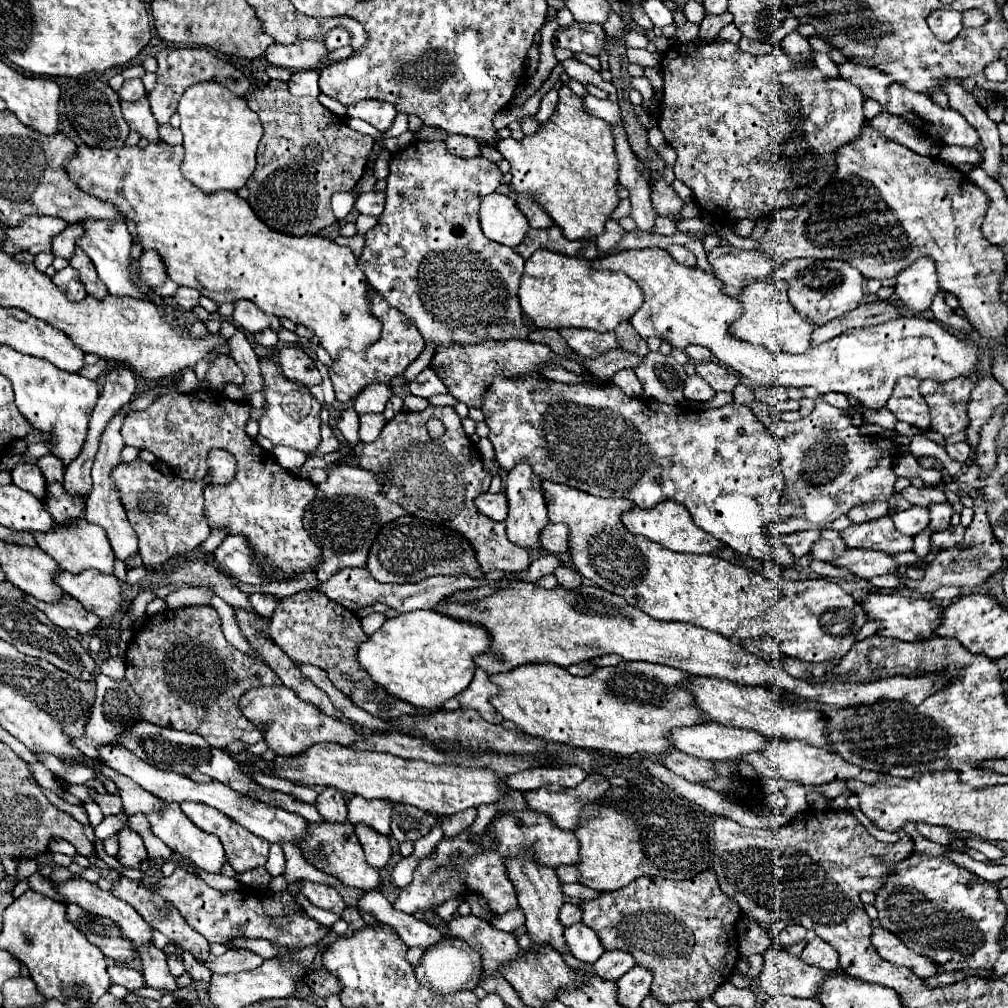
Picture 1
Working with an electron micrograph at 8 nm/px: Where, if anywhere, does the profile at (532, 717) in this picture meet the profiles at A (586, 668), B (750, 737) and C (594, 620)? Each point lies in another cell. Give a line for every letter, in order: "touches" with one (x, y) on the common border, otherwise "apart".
A: touches (580, 676)
B: touches (680, 727)
C: touches (530, 663)

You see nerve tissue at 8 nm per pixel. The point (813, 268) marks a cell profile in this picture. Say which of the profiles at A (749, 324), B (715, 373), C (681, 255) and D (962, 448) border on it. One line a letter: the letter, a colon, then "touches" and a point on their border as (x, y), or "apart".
A: touches (791, 302)
B: apart
C: apart
D: apart

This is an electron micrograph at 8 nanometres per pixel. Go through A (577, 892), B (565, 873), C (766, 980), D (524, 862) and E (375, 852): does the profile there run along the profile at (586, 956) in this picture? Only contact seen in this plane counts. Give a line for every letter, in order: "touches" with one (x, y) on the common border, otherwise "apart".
A: apart
B: apart
C: apart
D: touches (564, 940)
E: apart

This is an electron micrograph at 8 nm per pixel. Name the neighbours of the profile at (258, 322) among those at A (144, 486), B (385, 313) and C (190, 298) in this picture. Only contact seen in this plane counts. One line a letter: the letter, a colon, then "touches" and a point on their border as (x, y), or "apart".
A: apart
B: apart
C: apart

